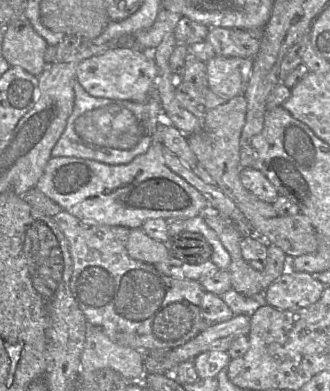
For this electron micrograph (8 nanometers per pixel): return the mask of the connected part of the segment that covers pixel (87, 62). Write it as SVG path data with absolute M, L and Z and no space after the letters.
M117 46L83 60L76 69L76 80L94 97L145 102L156 89L158 67L151 53L134 46Z

